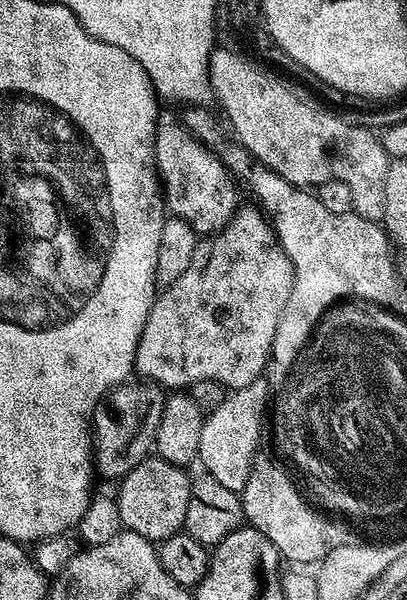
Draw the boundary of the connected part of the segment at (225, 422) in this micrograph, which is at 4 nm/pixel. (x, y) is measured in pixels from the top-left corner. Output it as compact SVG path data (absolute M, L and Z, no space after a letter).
M256 377L253 383L246 384L241 390L233 390L217 404L213 410L207 411L202 424L202 436L198 440L199 465L218 484L234 491L241 491L246 484L246 476L258 453L256 445L260 442L260 413L270 406L270 387L263 377Z

